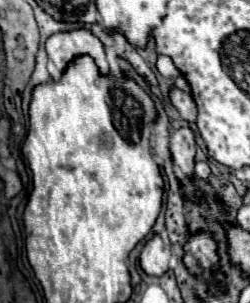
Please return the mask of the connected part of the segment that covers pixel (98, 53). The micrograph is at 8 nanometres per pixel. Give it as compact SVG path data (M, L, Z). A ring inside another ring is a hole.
M85 27L73 29L73 31L59 31L53 33L45 41L45 49L49 59L57 65L59 73L65 69L65 65L77 55L77 53L89 53L95 61L101 73L109 71L109 63L105 59L105 49L103 43Z

